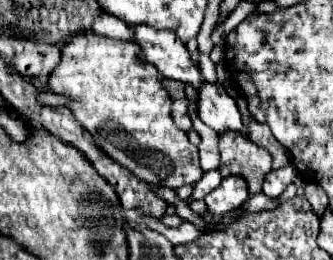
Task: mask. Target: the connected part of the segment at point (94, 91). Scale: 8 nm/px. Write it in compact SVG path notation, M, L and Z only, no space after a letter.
M88 32L64 44L62 60L54 68L54 74L50 74L50 90L54 90L54 94L62 94L82 102L82 106L74 108L76 120L94 136L98 146L112 160L152 186L168 186L172 190L178 190L184 184L196 184L204 172L198 162L198 148L190 144L186 132L172 120L172 100L160 80L162 76L158 74L158 70L154 70L154 66L140 58L140 46L136 46L134 42L120 42Z

